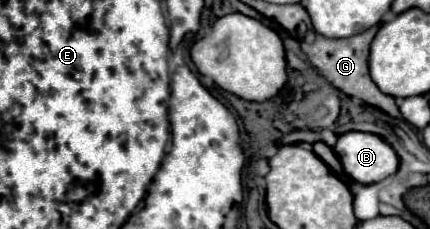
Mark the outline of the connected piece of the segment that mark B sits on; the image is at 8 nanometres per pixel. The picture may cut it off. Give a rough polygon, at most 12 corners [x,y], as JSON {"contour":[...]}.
{"contour":[[373,133],[339,135],[335,153],[361,185],[399,169],[393,147]]}

